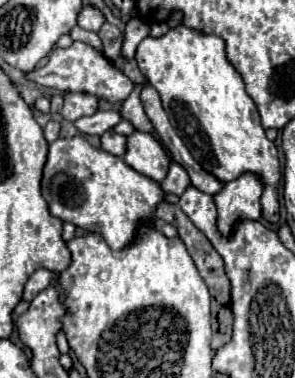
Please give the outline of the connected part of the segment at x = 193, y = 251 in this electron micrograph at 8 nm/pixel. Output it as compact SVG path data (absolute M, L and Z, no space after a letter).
M163 202L159 204L157 212L155 212L157 218L173 224L177 228L177 236L183 240L187 252L191 254L201 278L207 282L209 286L209 292L211 292L211 326L213 326L213 342L211 342L211 348L213 352L217 352L223 344L231 342L231 332L233 332L233 312L231 312L231 282L225 274L225 266L223 266L223 258L215 252L215 248L211 246L211 242L195 228L195 224L191 224L191 220L187 220L187 216L183 214L183 210L175 204L169 204L169 202Z

